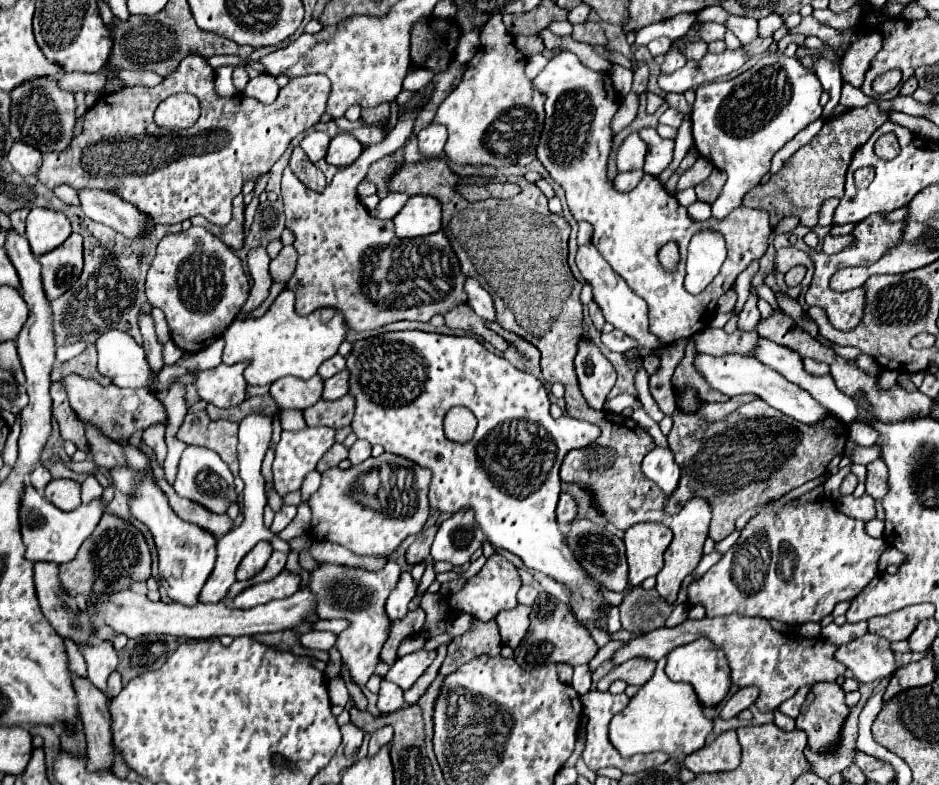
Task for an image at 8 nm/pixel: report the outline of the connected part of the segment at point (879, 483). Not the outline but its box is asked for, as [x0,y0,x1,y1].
[866,460,888,502]

